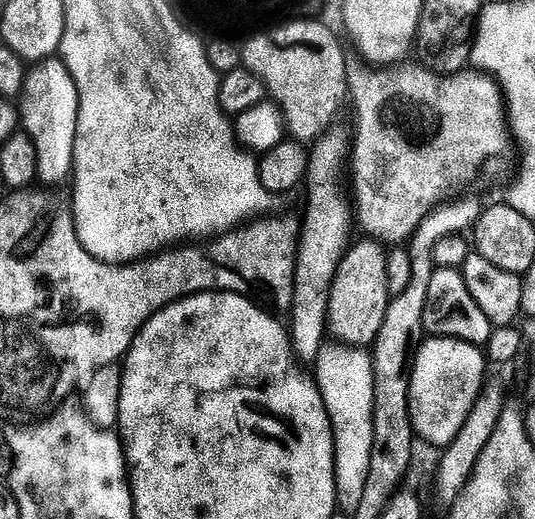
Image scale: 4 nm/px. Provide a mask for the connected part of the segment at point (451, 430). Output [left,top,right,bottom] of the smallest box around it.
[409,338,488,448]

